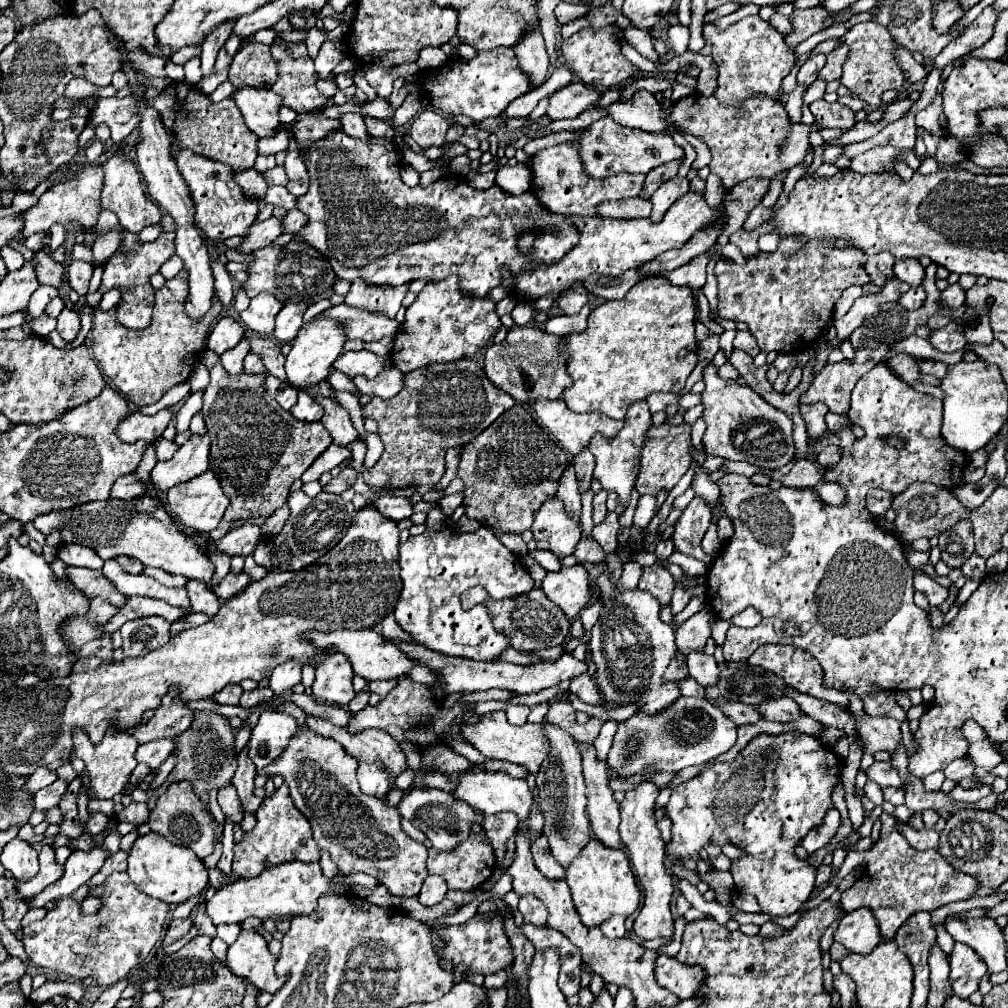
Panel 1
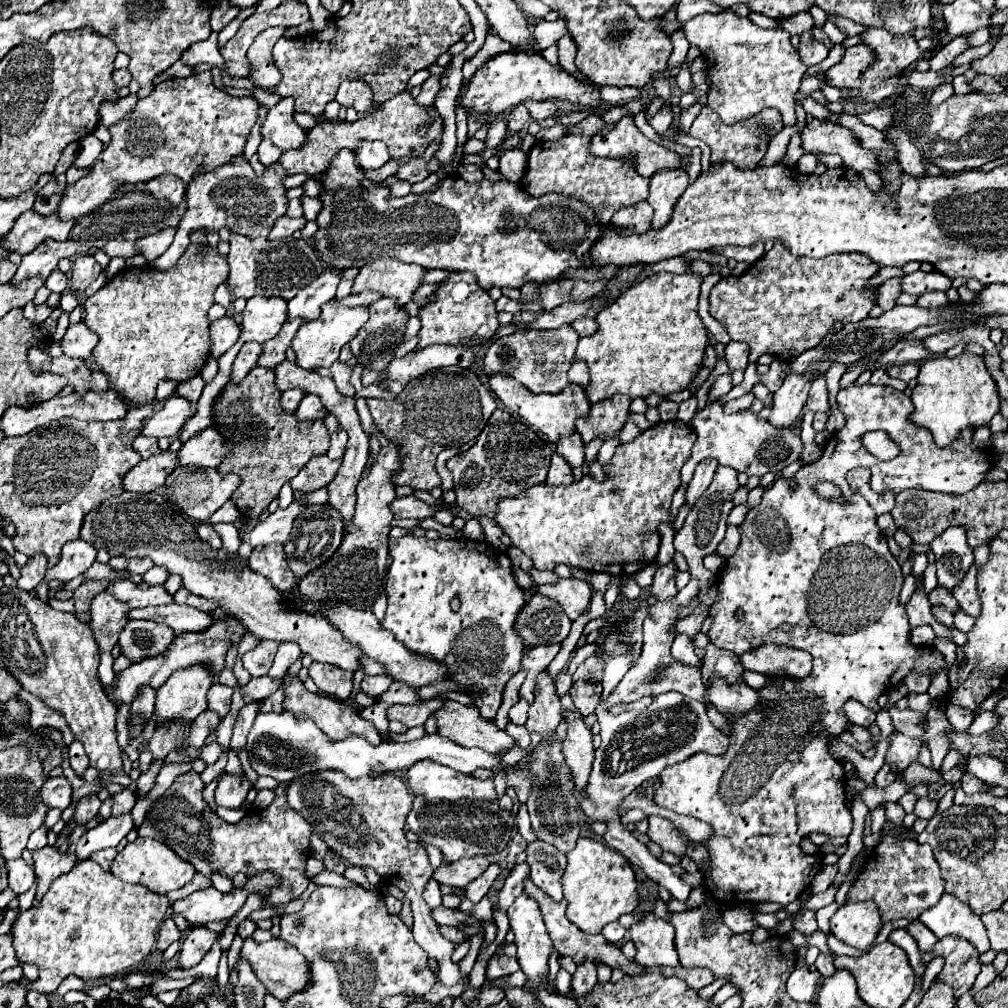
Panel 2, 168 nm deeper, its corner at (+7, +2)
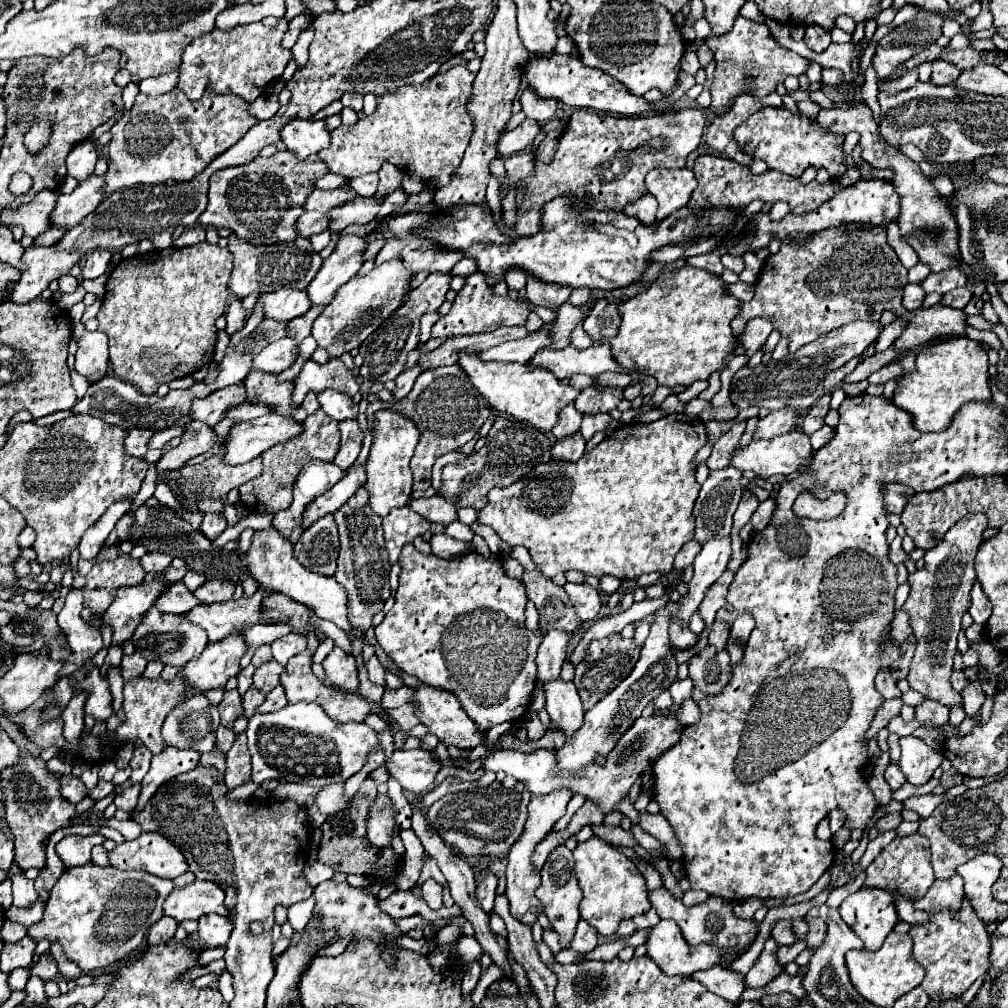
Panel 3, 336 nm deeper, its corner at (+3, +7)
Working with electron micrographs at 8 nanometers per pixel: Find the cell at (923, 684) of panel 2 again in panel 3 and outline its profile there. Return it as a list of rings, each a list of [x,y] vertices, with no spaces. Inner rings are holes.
[[[966,514],[946,532],[938,546],[926,552],[926,566],[908,576],[910,596],[904,604],[904,612],[910,616],[910,628],[916,638],[916,654],[906,680],[912,690],[920,692],[924,698],[938,700],[944,706],[962,702],[962,696],[950,686],[950,676],[958,634],[962,630],[962,616],[970,608],[970,590],[976,582],[974,556],[984,542],[986,528],[986,514]]]

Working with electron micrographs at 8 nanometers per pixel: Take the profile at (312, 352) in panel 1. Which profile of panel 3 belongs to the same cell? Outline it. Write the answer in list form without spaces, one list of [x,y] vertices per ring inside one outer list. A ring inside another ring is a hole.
[[[400,258],[374,266],[374,270],[364,276],[354,276],[336,292],[334,300],[314,320],[312,336],[318,346],[326,348],[334,358],[340,358],[344,352],[352,352],[354,348],[358,348],[392,312],[396,312],[408,300],[412,278],[414,272],[404,268]]]

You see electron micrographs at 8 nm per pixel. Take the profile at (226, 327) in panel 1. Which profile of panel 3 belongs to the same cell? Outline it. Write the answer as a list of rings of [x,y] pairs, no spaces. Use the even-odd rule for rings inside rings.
[[[234,298],[234,300],[230,300],[228,312],[226,312],[226,320],[228,320],[226,332],[228,332],[228,334],[234,334],[234,332],[242,330],[246,316],[248,316],[248,310],[242,306],[242,300],[240,300],[240,298]]]

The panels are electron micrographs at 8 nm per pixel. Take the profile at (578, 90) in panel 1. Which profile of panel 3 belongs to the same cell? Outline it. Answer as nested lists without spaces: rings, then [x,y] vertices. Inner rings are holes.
[[[526,88],[520,94],[520,102],[522,102],[522,110],[526,112],[526,116],[536,120],[538,124],[544,124],[544,122],[552,120],[556,116],[556,110],[558,110],[558,100],[538,98],[532,88]]]

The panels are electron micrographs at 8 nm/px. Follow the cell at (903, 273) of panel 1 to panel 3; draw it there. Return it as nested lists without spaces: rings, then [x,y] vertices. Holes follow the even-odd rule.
[[[952,268],[952,270],[944,270],[940,274],[930,274],[924,282],[922,282],[922,288],[926,294],[930,292],[940,292],[940,294],[946,294],[958,286],[966,286],[966,274],[964,270],[960,268]],[[926,286],[934,286],[934,288],[926,288]]]

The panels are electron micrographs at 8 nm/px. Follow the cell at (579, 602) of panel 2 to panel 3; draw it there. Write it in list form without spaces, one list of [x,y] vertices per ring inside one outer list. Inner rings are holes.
[[[570,582],[564,586],[564,590],[568,592],[570,602],[574,604],[574,610],[580,616],[580,620],[592,622],[598,616],[602,608],[602,598],[598,590],[590,588],[588,584],[570,584]]]

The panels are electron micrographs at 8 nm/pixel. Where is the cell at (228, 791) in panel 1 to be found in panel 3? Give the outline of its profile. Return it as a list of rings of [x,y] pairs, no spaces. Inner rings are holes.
[[[240,732],[236,734],[236,742],[230,748],[228,756],[226,756],[228,768],[226,768],[226,786],[232,790],[240,784],[246,784],[250,780],[252,768],[250,768],[250,754],[248,754],[248,746],[246,746],[246,734]]]

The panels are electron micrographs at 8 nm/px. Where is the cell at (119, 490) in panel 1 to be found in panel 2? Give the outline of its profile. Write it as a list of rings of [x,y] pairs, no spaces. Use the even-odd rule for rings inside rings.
[[[170,451],[160,453],[152,459],[144,459],[122,477],[124,489],[140,493],[154,491],[164,485],[166,477],[174,471],[174,467],[176,467],[176,455]]]

